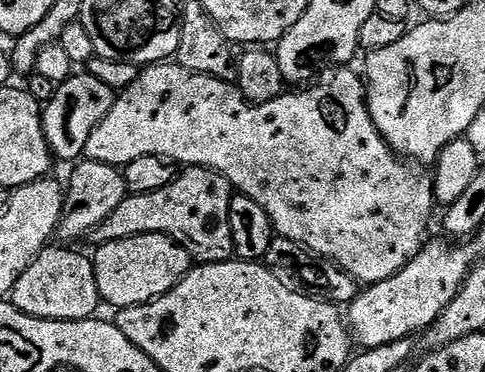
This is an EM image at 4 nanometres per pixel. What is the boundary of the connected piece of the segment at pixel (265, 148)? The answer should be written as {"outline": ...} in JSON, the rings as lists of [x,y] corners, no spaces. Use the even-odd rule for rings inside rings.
{"outline":[[[177,63],[148,65],[139,72],[138,78],[127,89],[121,90],[115,96],[112,111],[108,111],[108,115],[104,115],[104,119],[100,119],[96,131],[92,131],[86,144],[85,156],[96,163],[124,167],[128,163],[132,163],[132,159],[144,159],[144,155],[156,155],[157,157],[167,157],[169,161],[182,167],[216,171],[227,177],[231,186],[241,196],[256,199],[256,203],[260,203],[260,207],[264,207],[264,211],[268,211],[268,219],[272,219],[277,236],[300,243],[313,253],[318,253],[321,257],[327,257],[328,260],[334,261],[345,273],[351,273],[355,281],[363,286],[375,285],[384,279],[392,279],[392,275],[400,272],[421,251],[428,237],[426,228],[430,225],[430,216],[433,215],[434,209],[436,210],[434,178],[427,170],[426,173],[422,170],[425,168],[421,164],[411,163],[409,160],[399,157],[394,152],[394,148],[382,138],[372,119],[370,108],[366,106],[366,87],[363,78],[358,73],[354,74],[352,70],[353,68],[350,67],[328,69],[313,84],[301,91],[284,91],[279,97],[268,103],[252,105],[239,91],[237,84],[193,73]]]}

